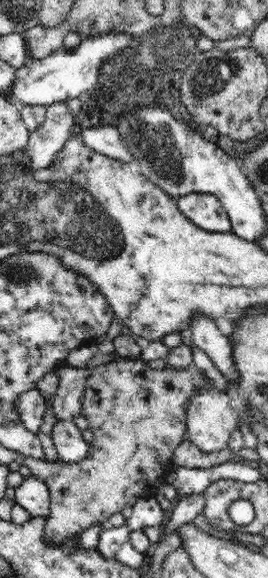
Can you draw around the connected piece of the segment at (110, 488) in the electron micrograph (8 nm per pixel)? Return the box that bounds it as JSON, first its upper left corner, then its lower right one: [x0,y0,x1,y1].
[24,358,206,546]

